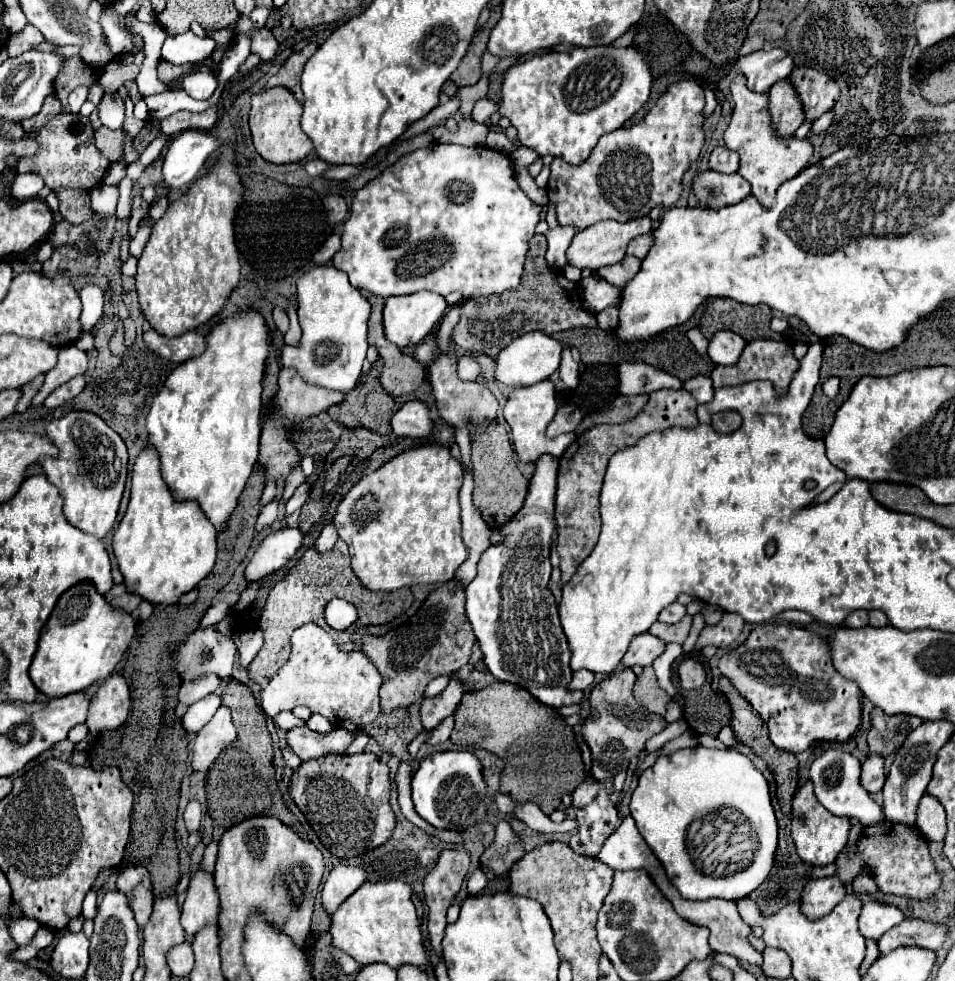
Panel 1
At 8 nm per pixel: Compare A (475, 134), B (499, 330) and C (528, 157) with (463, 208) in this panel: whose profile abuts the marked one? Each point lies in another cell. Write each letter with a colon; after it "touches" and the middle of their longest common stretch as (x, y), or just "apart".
A: touches (459, 144)
B: touches (509, 288)
C: touches (512, 162)

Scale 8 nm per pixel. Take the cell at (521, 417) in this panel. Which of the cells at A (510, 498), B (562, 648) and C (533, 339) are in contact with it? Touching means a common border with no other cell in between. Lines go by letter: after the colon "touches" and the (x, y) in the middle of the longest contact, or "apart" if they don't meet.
A: touches (512, 443)
B: touches (544, 455)
C: touches (532, 383)

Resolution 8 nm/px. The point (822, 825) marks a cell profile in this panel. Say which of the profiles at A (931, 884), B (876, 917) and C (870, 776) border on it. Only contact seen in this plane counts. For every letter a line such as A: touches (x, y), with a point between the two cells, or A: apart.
A: touches (839, 852)
B: apart
C: apart

